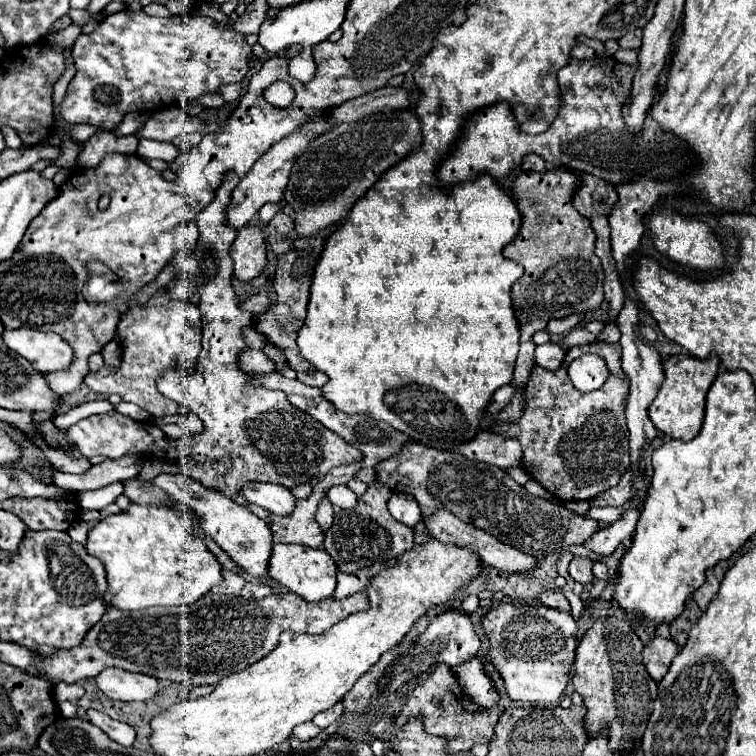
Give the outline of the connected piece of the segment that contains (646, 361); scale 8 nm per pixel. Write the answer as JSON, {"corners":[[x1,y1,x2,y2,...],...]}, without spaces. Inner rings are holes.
{"corners":[[634,301,624,303,624,307,622,307,620,315,618,315,618,327,622,331,622,339,620,339,620,345,622,345,622,369,630,379,630,395,626,399,626,419,628,419,628,429,630,429,630,459,632,459,632,467,636,469,638,457,648,451,646,441,656,439,656,435,658,435,654,423,648,417,648,407,654,401,654,397,656,397,656,393,658,393,658,389,662,385,664,371,662,371,662,361,660,361,658,351,650,343,646,343,636,331,636,327,638,327,638,309,636,309]]}

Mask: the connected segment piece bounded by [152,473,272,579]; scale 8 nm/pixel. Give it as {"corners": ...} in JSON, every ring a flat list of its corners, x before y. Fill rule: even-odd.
{"corners":[[180,473,178,475,160,475,152,483,162,487,168,495,174,495,174,499,178,503,194,509,204,533,208,537,212,537,246,573,260,577,260,579,268,577,266,569,268,569,268,559,270,559,270,551,272,551,272,531,262,519,258,519,244,505,234,503,232,499,220,495,214,489,206,489,200,481,194,481,188,475,180,475]]}

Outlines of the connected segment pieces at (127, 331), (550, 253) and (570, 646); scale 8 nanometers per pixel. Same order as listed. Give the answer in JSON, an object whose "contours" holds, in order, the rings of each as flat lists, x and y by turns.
{"contours":[[[158,291,146,305,138,307,136,297,130,301,128,313,120,317,118,323,120,347,122,347,122,365,116,371,102,367,98,373,88,373,84,383,96,393,116,393,124,401,136,403,154,417,178,413,178,403,172,403,156,389,156,379,166,371,176,371,182,377,190,375,190,369,196,369,196,359,200,353,200,311,192,303,172,301]],[[554,167,546,173,524,173,522,171,512,183,512,197,518,205,518,211,522,213,522,227,518,231,518,239,506,245,502,253,506,259,512,259,524,267,524,275,512,287,512,307,516,313,518,327,520,327,520,351,518,351,516,369,514,369,516,385,526,385,530,377,530,369,534,365,534,349,536,349,532,335,536,331,546,329,550,319,564,319,568,315,584,315,584,313,596,311,604,301,604,289,602,289,604,271,602,271,600,259,594,255,596,235,590,227,590,221,582,217,572,205,576,183,578,183,578,177,564,167]],[[498,603,480,617,480,627,490,641,490,661,500,673,512,701,535,705,555,705,560,701,574,665,576,621,544,605]]]}

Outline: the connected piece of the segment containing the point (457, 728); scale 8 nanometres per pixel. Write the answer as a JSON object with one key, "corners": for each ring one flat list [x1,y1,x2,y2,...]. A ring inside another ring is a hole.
{"corners":[[438,665,432,671,432,675,424,683,416,685,416,689,408,695,408,701,400,711,400,717,396,717,396,729,404,725,404,719,414,715,422,717,426,733,446,739,448,743,446,753,458,755,462,751,470,751,474,745,480,745,480,743,486,745,492,739,494,725,500,717,500,709,480,709,478,705,474,705,468,699,468,695,462,693,462,687,454,677,452,669,448,665]]}

